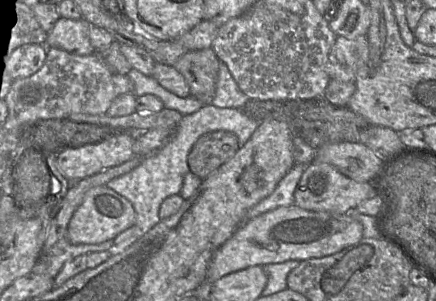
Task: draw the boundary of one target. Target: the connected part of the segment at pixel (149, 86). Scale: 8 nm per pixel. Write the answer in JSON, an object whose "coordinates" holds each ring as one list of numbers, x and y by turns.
{"coordinates":[[131,69,127,76,133,83,133,93,136,97,153,94,161,98,164,106,179,111,184,116,176,128,173,137,157,151,145,156,142,162,131,171,117,176,107,182,107,186,128,199,135,210,136,231,127,240,110,248,112,255,117,255,145,235,159,221,159,209,165,198,179,194,184,176,190,171,188,154,197,139,205,133,226,130,233,132,240,146,245,144,261,121,251,118,241,108,219,107,213,103,205,103,193,95,180,96,163,87,152,75,145,75,136,69]]}

